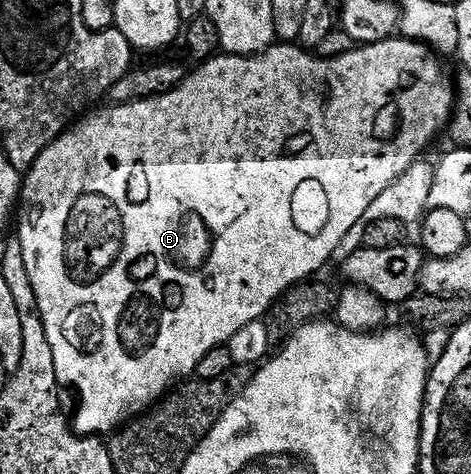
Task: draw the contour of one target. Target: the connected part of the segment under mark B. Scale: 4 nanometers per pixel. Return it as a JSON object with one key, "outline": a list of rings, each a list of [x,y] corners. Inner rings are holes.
{"outline":[[[392,37],[382,39],[376,43],[366,45],[355,45],[344,55],[335,55],[332,59],[318,59],[318,54],[304,49],[299,45],[292,45],[283,41],[278,45],[272,45],[260,55],[228,55],[226,53],[216,54],[214,57],[200,62],[199,67],[190,72],[183,80],[180,87],[174,87],[172,91],[166,91],[163,95],[156,95],[154,99],[142,99],[136,103],[121,103],[118,105],[107,105],[104,111],[96,115],[88,114],[80,118],[70,129],[63,132],[58,139],[51,142],[37,157],[37,161],[31,170],[26,172],[21,183],[21,202],[17,207],[17,219],[19,215],[19,227],[23,230],[21,236],[21,253],[25,253],[25,269],[29,269],[29,281],[33,284],[33,293],[37,293],[37,305],[45,325],[45,333],[49,341],[49,349],[53,349],[53,365],[55,366],[55,378],[60,384],[68,383],[75,387],[79,394],[79,408],[73,415],[73,430],[80,437],[107,437],[112,434],[128,418],[138,417],[148,410],[156,401],[163,398],[172,390],[176,381],[186,380],[194,376],[199,367],[199,362],[210,353],[214,347],[222,348],[241,329],[241,325],[249,325],[262,320],[275,304],[279,296],[286,293],[294,283],[301,283],[312,278],[314,271],[319,271],[339,250],[345,233],[365,217],[365,209],[381,193],[389,187],[405,171],[409,165],[413,165],[424,154],[423,150],[439,135],[439,130],[446,128],[450,122],[451,112],[454,110],[455,87],[447,76],[443,75],[443,67],[440,56],[428,44],[406,37]]]}

